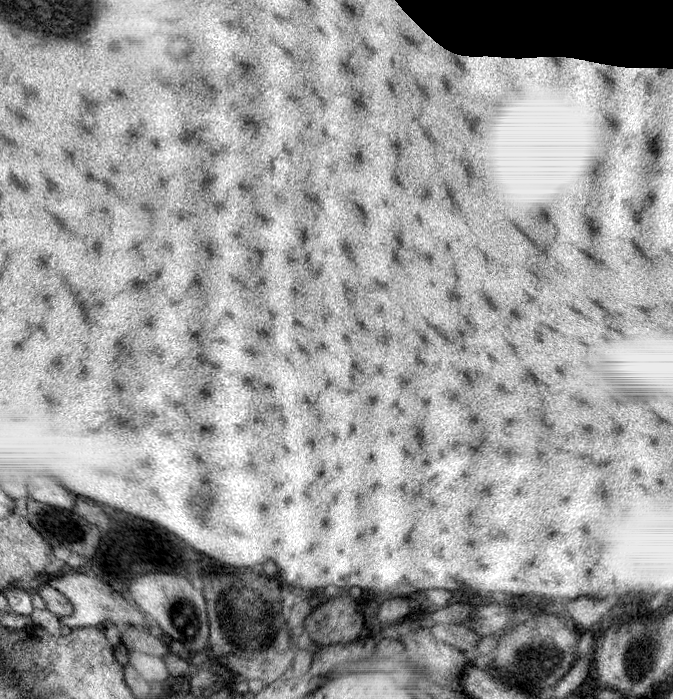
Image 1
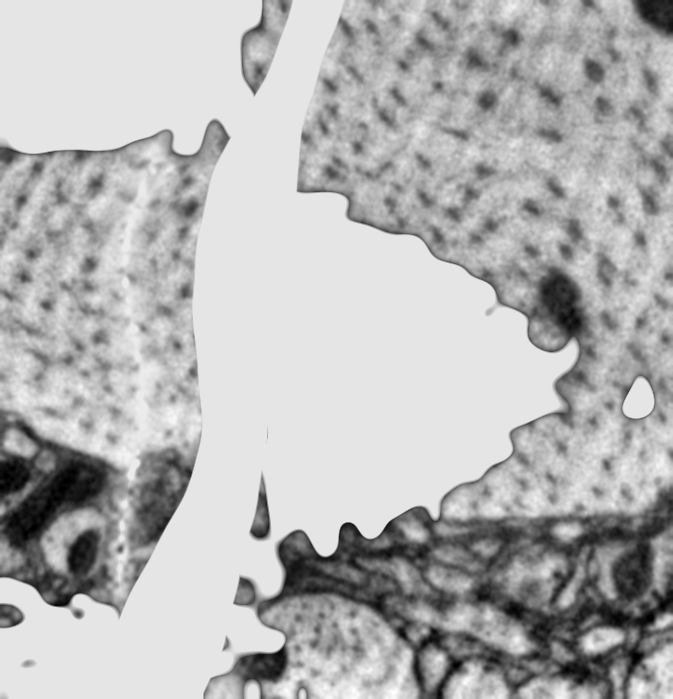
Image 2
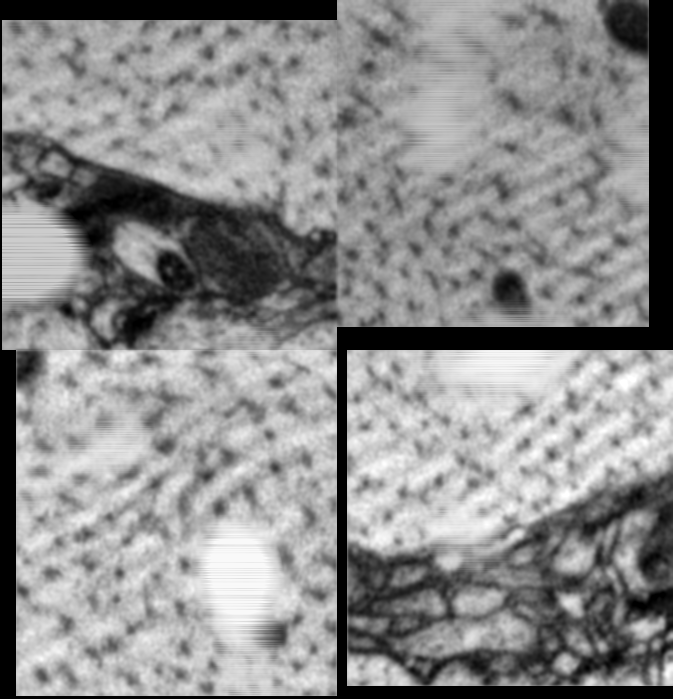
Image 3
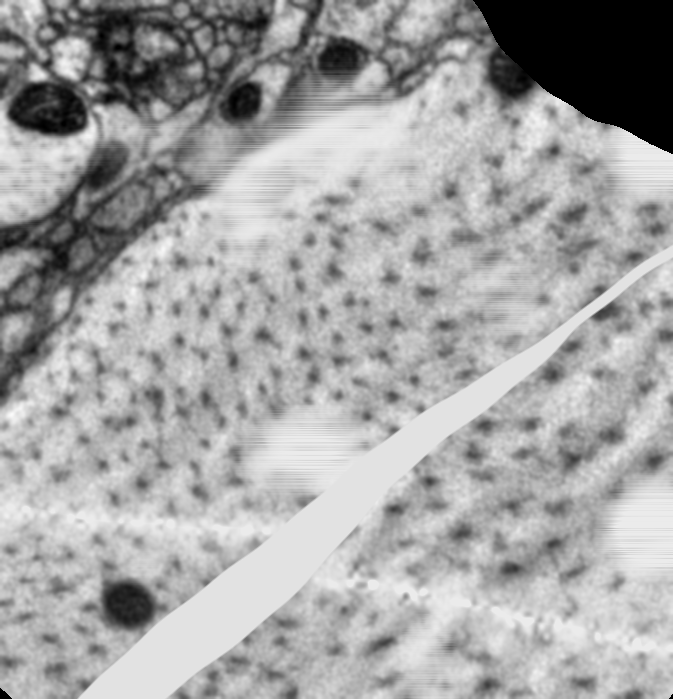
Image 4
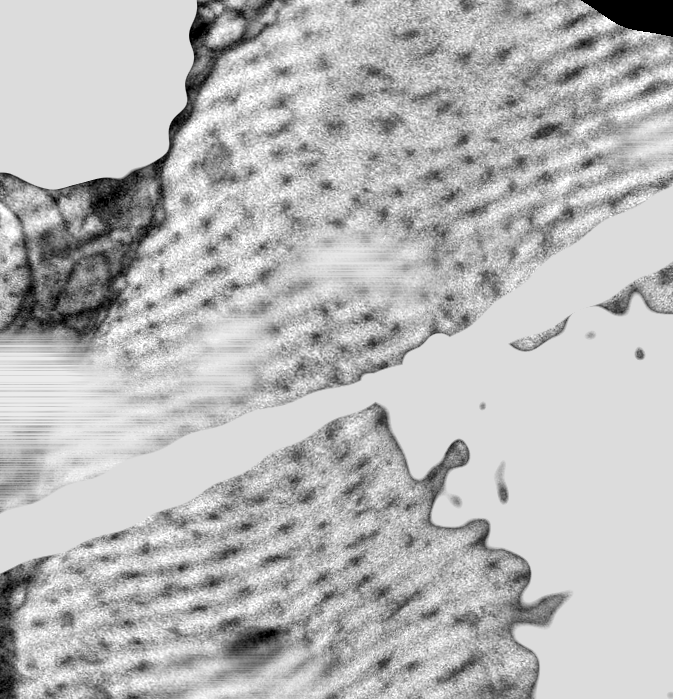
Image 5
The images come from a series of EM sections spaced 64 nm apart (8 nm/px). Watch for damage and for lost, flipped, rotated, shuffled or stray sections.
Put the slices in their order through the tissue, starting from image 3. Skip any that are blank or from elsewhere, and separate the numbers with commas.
3, 2, 1, 5, 4

